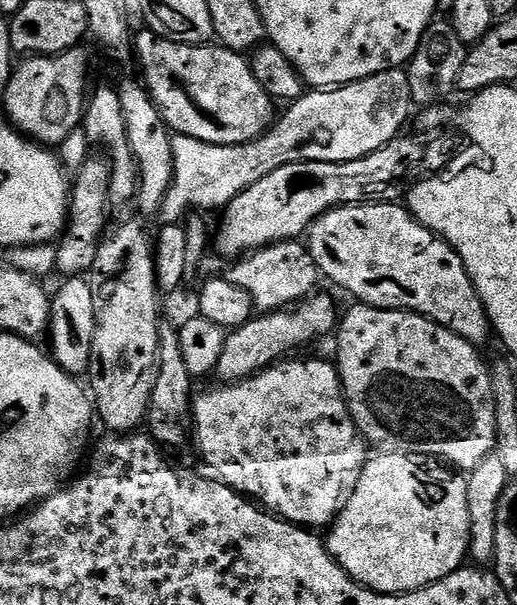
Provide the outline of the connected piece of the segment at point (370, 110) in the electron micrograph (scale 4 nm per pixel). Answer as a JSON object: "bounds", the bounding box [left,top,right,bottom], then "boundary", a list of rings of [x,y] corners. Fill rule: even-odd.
{"bounds":[157,68,412,226],"boundary":[[[401,68],[376,73],[349,85],[307,91],[303,97],[296,99],[285,109],[287,111],[284,116],[281,119],[279,117],[270,129],[254,141],[243,142],[241,145],[212,145],[194,137],[187,137],[185,134],[173,135],[171,150],[174,177],[159,206],[157,223],[160,226],[179,225],[190,209],[221,211],[251,184],[256,184],[258,180],[262,180],[287,163],[346,163],[361,159],[362,156],[369,155],[370,152],[392,142],[403,131],[401,128],[407,122],[412,109],[408,73]]]}

